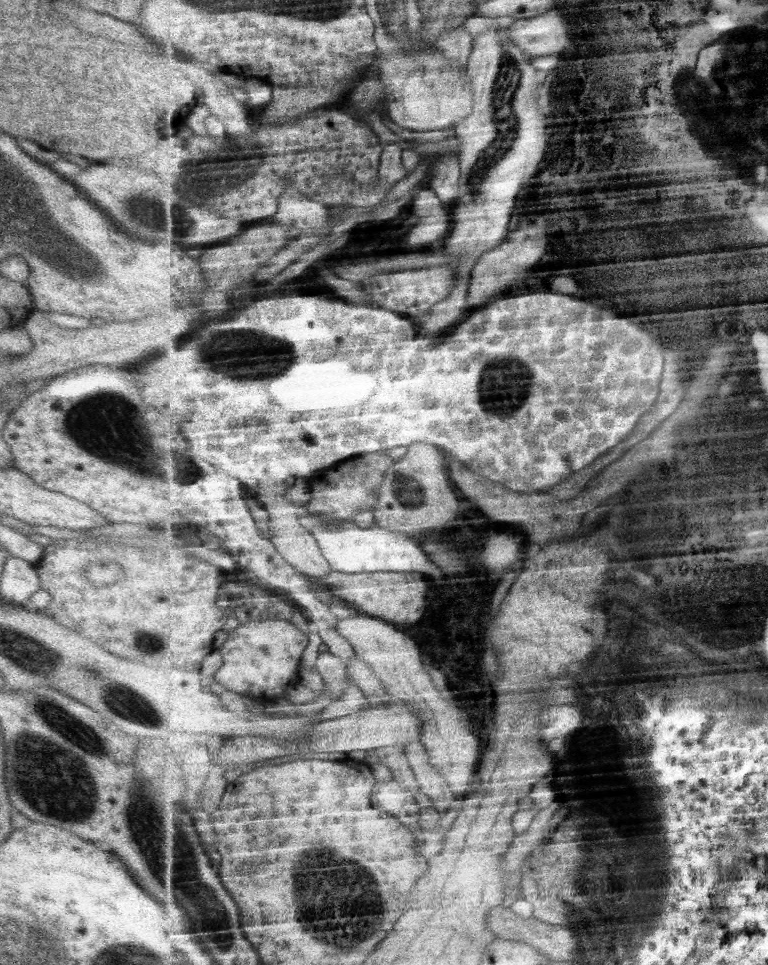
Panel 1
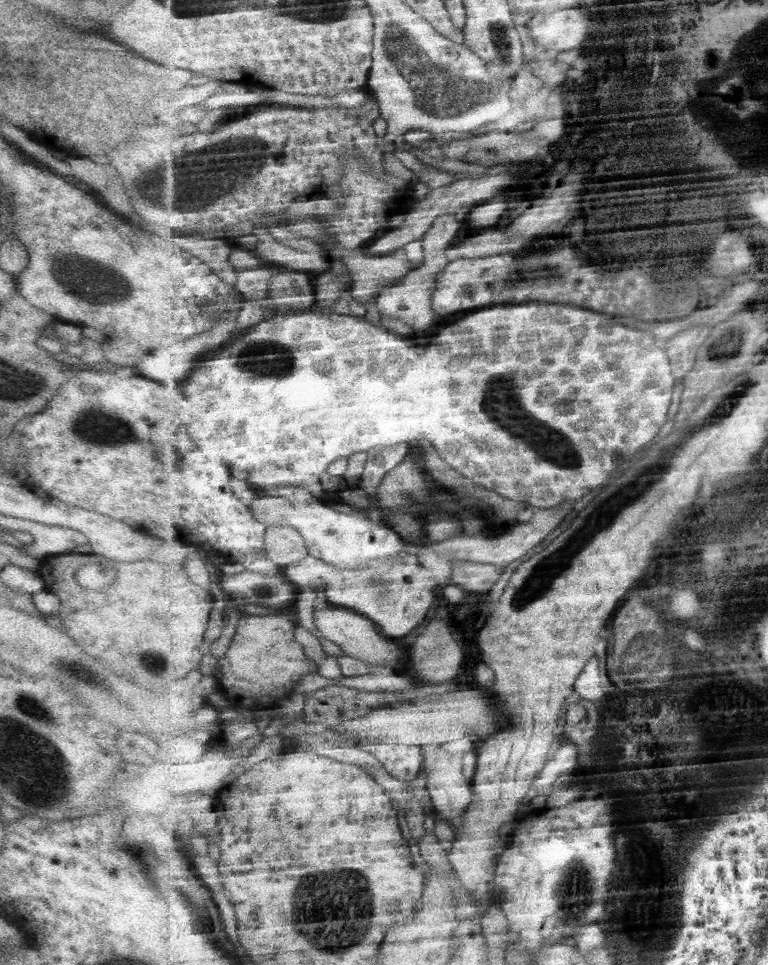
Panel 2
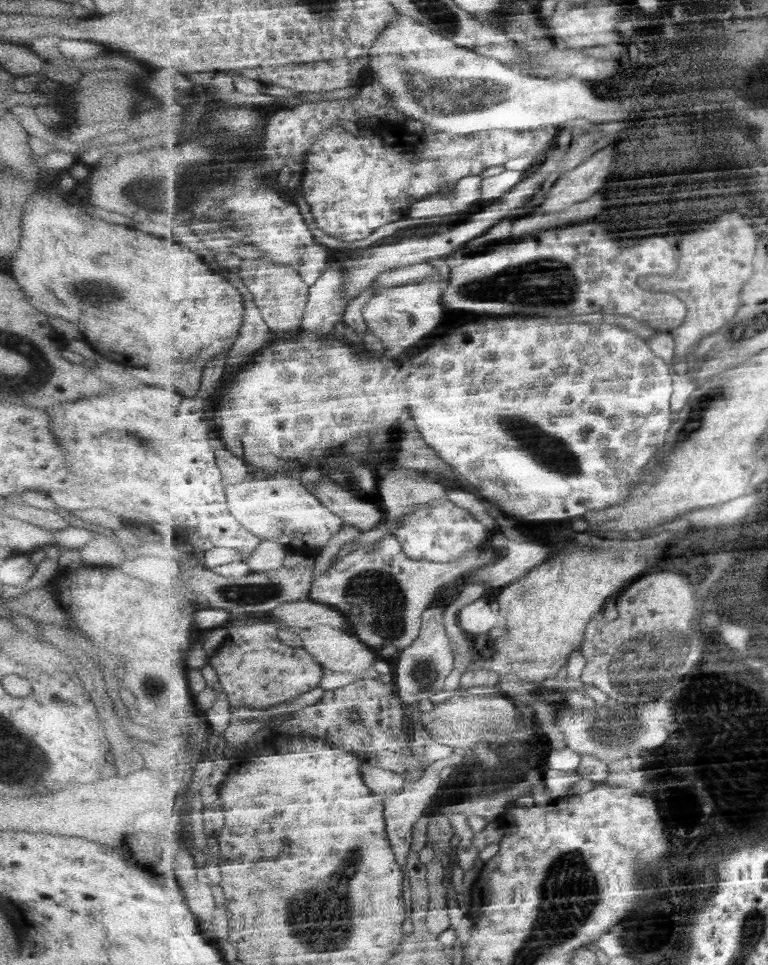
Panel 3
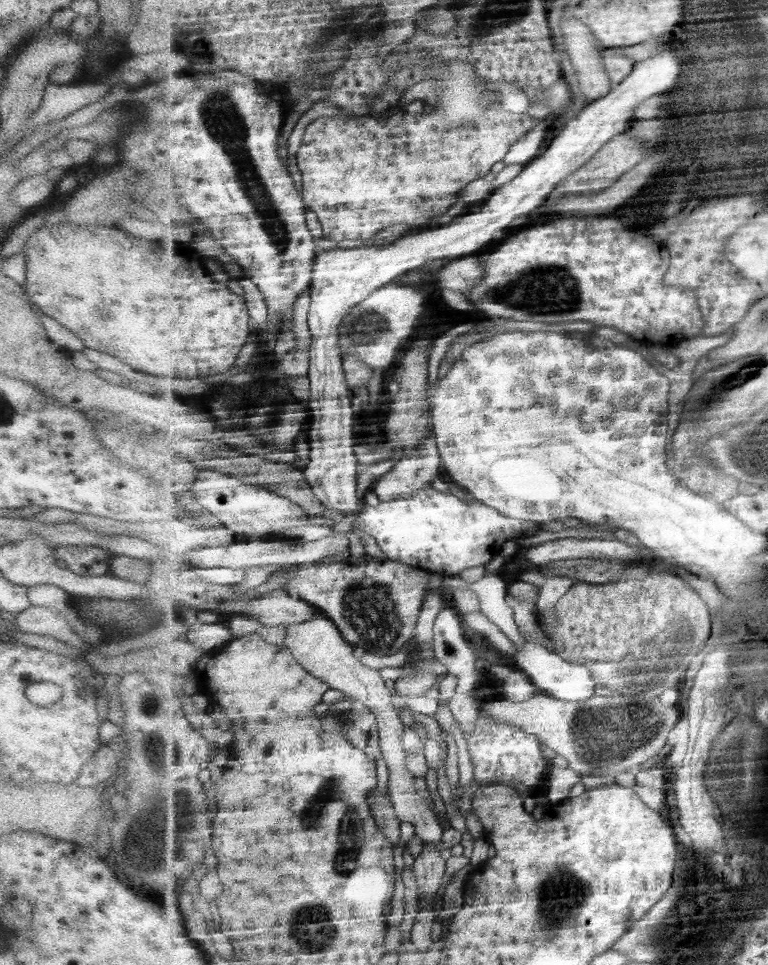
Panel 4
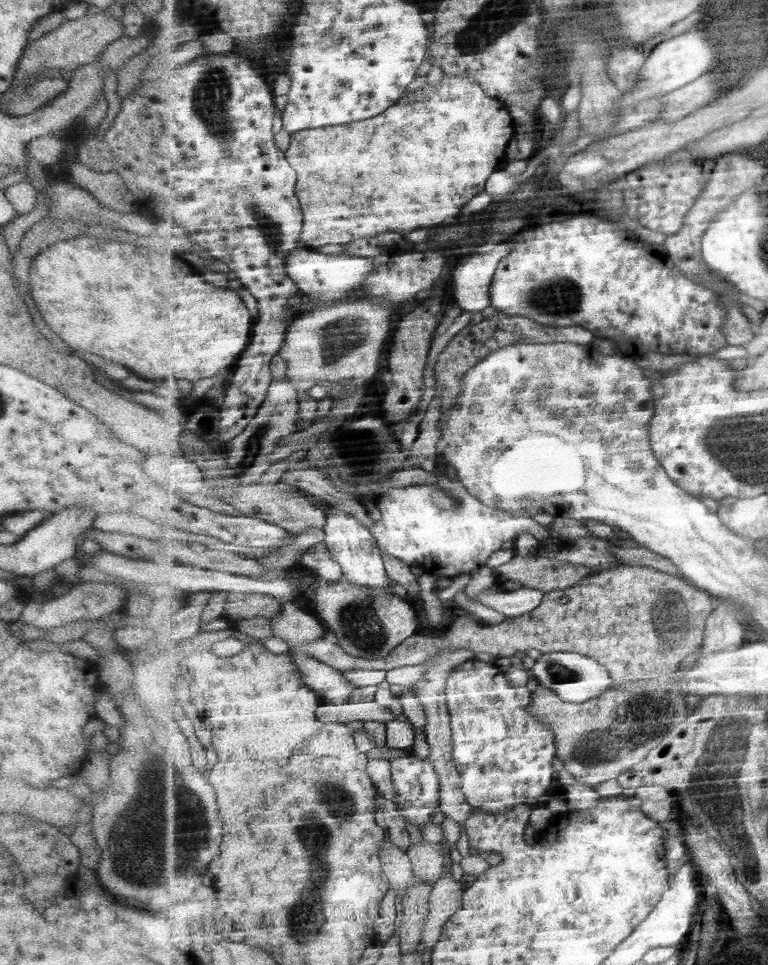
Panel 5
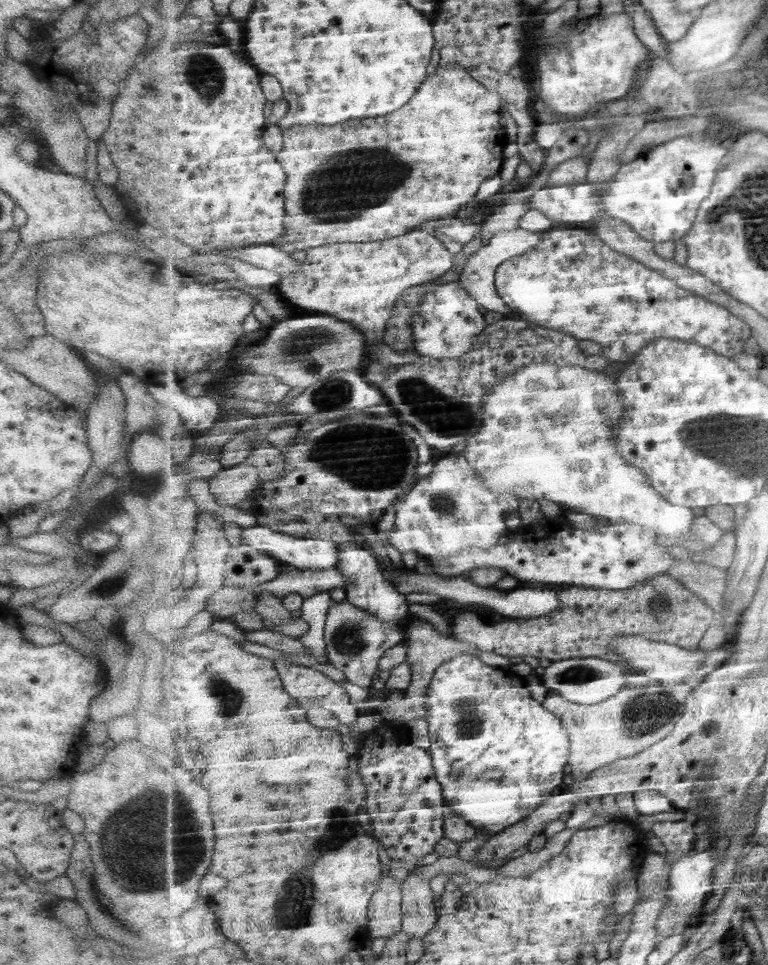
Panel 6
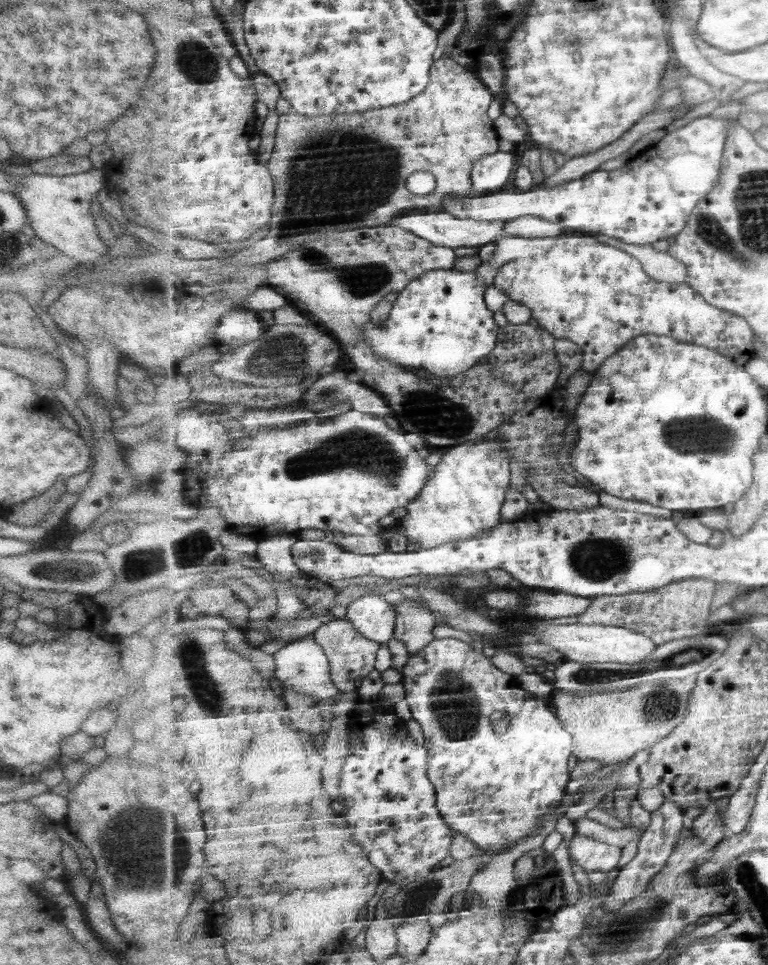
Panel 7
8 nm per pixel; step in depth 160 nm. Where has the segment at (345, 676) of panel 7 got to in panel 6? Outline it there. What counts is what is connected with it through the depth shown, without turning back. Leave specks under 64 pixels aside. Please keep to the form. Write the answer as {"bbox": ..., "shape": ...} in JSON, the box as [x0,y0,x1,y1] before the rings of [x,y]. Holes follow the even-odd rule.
{"bbox":[326,598,408,687],"shape":[[[345,598],[343,601],[334,602],[329,609],[326,626],[326,654],[329,662],[342,670],[348,682],[359,687],[371,687],[373,677],[381,673],[380,660],[384,654],[399,643],[405,642],[408,637],[407,620],[396,623],[383,622],[378,616],[363,610]]]}

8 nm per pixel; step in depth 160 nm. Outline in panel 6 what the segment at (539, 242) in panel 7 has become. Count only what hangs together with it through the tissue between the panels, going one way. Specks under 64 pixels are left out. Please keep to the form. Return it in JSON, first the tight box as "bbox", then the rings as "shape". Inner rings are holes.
{"bbox":[460,230,541,314],"shape":[[[510,230],[501,231],[495,235],[495,238],[490,240],[490,243],[480,248],[465,265],[464,271],[462,272],[460,283],[472,293],[476,301],[481,307],[486,308],[488,311],[500,312],[507,314],[510,310],[506,300],[501,298],[500,293],[496,287],[496,270],[500,268],[506,260],[513,258],[514,256],[521,256],[525,254],[530,248],[537,246],[537,243],[541,240],[541,234],[535,234],[530,230]]]}

